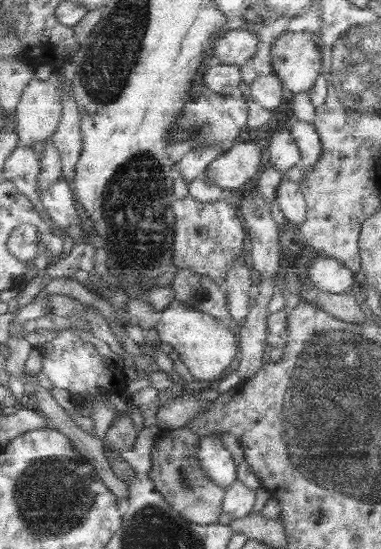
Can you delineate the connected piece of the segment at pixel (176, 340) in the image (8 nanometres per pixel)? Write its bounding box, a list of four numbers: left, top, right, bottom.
[156,302,241,386]

